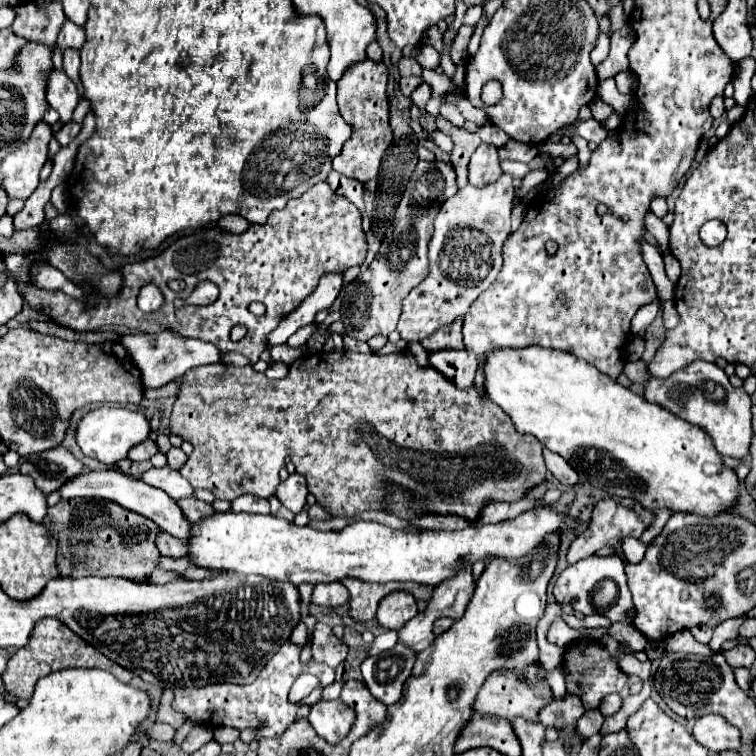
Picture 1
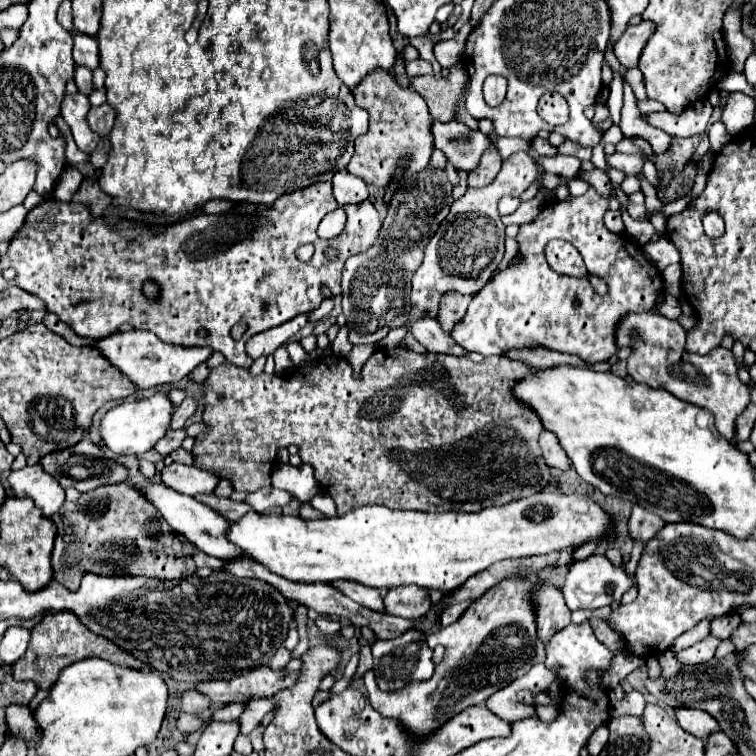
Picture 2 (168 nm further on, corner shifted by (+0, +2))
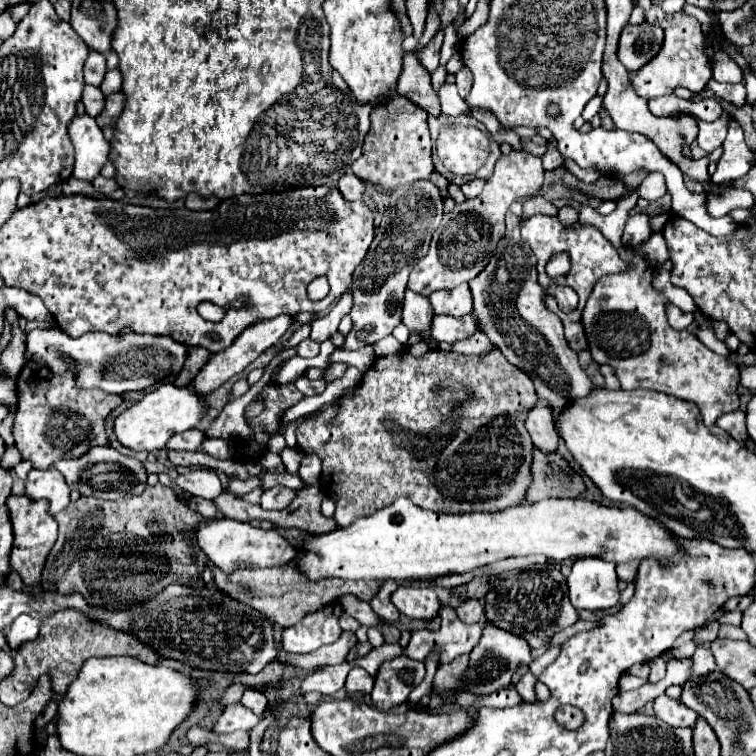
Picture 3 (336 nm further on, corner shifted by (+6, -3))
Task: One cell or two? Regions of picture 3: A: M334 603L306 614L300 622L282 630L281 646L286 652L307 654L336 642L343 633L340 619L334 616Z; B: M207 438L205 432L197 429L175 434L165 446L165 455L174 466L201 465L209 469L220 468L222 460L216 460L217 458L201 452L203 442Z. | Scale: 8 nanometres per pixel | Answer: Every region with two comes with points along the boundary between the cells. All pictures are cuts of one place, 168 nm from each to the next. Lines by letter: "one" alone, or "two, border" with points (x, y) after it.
A: one
B: two, border (165, 450), (197, 449), (200, 451)

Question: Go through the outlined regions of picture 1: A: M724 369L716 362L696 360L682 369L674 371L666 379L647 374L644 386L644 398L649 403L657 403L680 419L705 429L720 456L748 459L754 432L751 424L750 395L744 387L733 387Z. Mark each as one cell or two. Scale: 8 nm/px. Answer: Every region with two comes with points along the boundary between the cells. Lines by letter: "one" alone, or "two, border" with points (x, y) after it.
A: one

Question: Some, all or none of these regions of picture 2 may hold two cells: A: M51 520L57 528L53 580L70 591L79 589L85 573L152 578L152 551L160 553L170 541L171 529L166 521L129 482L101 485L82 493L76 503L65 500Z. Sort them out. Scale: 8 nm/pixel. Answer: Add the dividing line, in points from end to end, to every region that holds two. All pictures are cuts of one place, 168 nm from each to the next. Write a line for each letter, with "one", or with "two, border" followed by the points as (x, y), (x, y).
A: one

